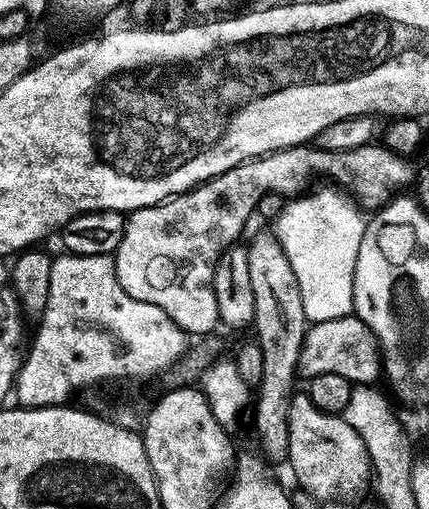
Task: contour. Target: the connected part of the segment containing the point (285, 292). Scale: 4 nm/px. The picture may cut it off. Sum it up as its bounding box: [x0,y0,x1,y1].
[247,233,307,457]

